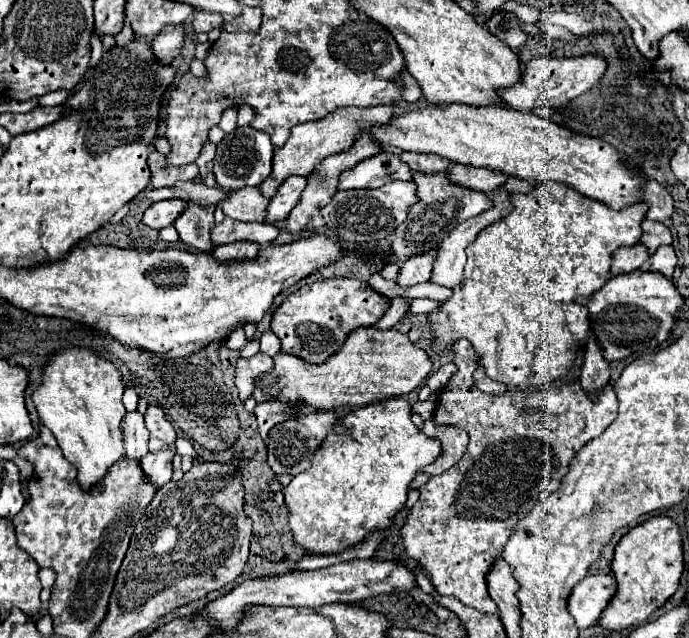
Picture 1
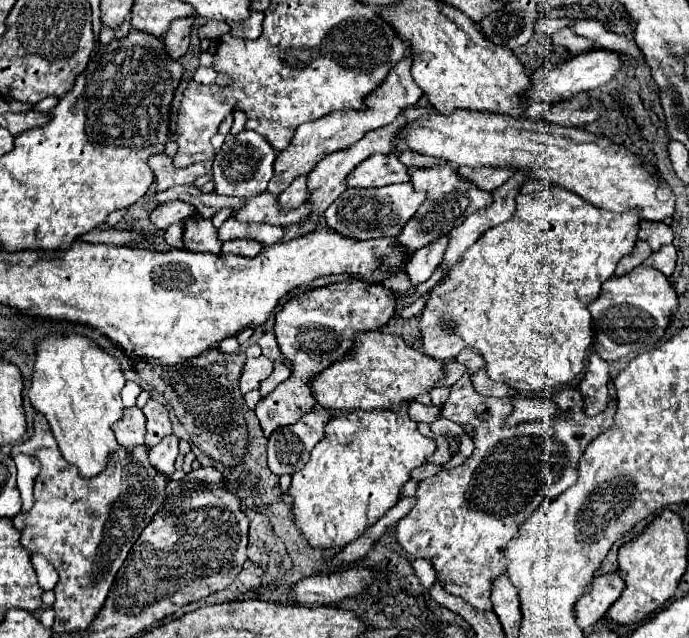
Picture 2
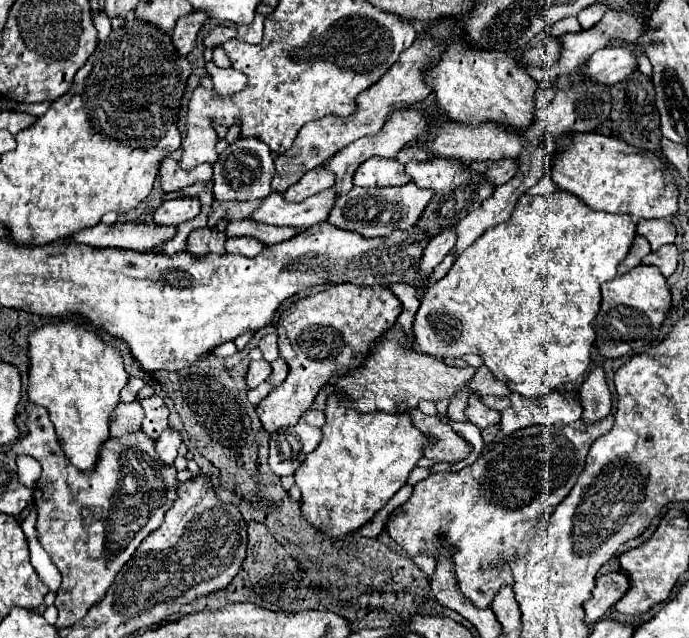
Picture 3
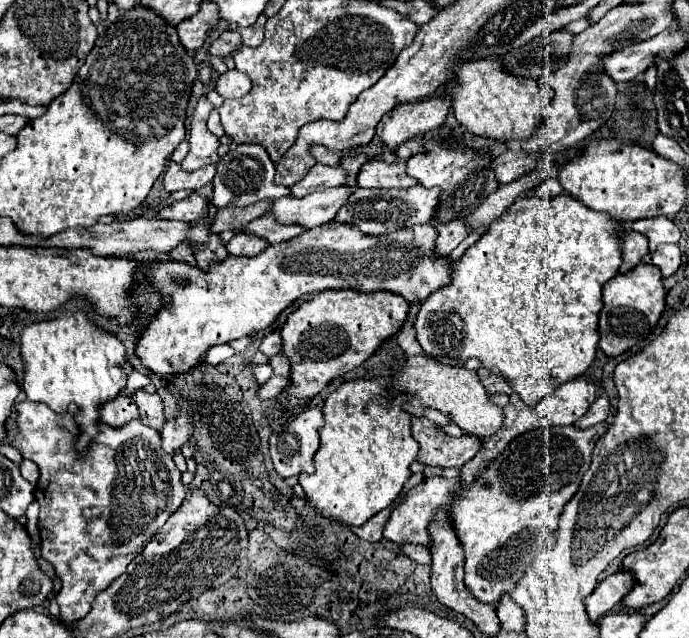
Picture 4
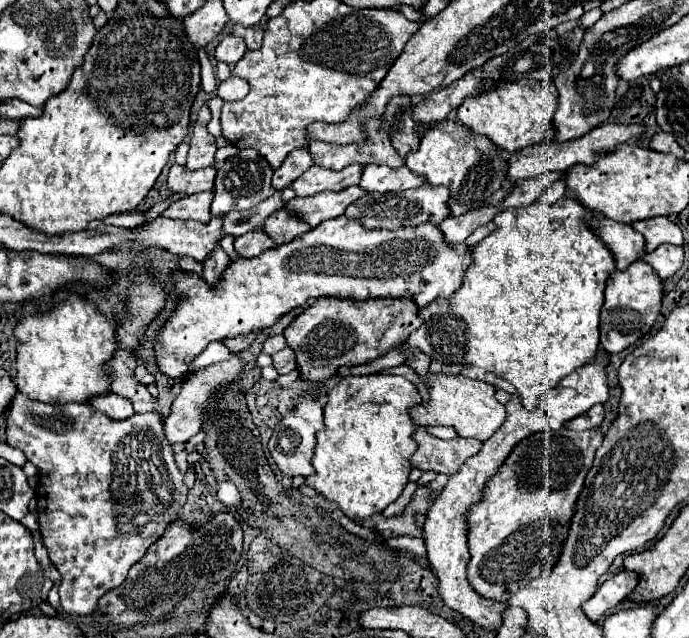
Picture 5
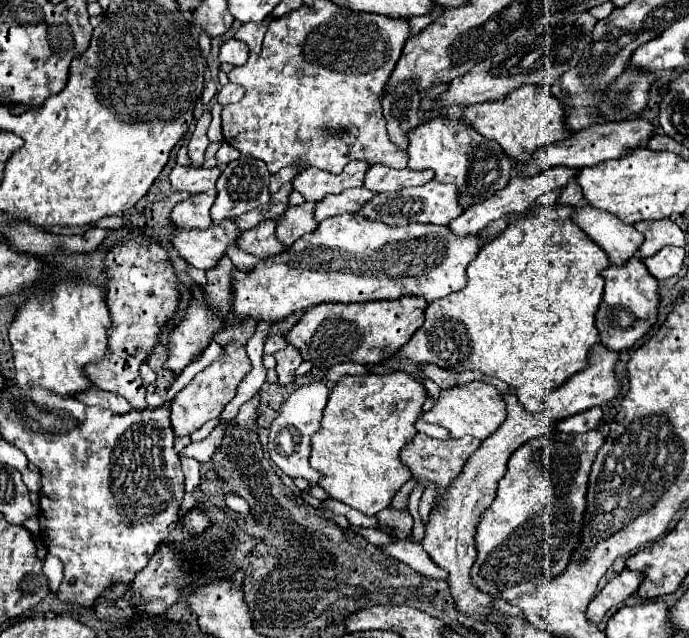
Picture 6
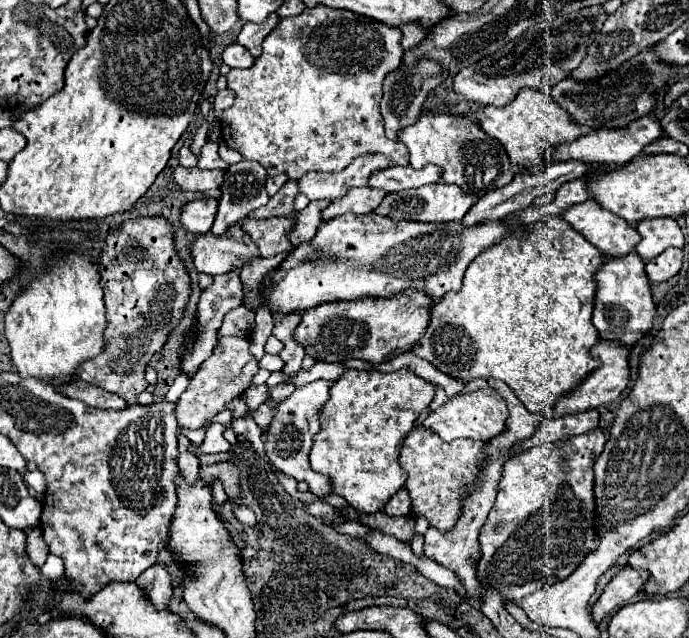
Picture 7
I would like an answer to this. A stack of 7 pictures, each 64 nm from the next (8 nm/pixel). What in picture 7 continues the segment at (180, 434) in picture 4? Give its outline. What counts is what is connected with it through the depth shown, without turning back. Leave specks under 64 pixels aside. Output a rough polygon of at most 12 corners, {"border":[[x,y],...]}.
{"border":[[226,336],[176,402],[202,428],[258,372],[248,338]]}

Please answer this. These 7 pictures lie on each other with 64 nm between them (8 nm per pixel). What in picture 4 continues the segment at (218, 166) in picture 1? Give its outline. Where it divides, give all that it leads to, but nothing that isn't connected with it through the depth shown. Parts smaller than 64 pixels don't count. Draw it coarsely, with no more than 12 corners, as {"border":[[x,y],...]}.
{"border":[[232,146],[216,164],[212,204],[276,200],[264,146]]}

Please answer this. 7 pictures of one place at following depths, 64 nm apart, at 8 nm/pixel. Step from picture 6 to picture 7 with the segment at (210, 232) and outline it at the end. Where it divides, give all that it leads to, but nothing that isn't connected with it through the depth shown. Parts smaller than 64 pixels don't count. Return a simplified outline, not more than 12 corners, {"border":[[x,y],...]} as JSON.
{"border":[[232,224],[224,236],[198,234],[188,244],[196,270],[224,274],[260,256]]}

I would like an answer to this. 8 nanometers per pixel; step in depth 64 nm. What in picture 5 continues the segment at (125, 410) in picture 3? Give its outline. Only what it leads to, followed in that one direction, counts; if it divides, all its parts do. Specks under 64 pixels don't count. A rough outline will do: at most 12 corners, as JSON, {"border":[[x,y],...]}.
{"border":[[118,394],[96,396],[92,406],[112,420],[134,416],[132,402]]}

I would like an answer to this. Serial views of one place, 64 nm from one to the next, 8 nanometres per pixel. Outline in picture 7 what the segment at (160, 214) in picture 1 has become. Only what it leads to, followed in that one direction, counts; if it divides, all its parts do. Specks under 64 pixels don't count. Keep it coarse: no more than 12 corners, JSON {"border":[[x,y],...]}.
{"border":[[216,198],[186,202],[182,226],[194,234],[208,232]]}

